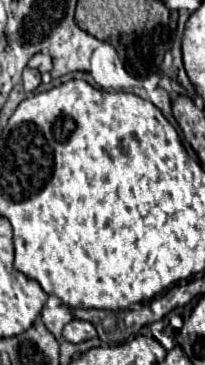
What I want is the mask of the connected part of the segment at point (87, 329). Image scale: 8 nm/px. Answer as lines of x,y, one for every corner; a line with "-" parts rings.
71,320
65,328
63,328
63,338
67,342
83,342
83,340
89,340
89,338
95,338
97,336
97,330
91,322
85,322
85,320

